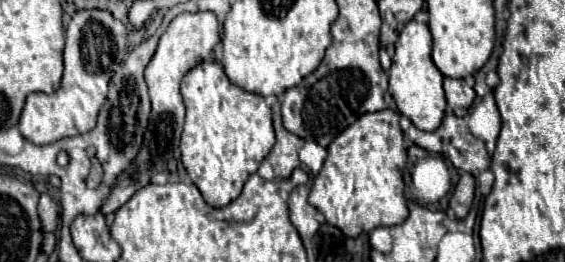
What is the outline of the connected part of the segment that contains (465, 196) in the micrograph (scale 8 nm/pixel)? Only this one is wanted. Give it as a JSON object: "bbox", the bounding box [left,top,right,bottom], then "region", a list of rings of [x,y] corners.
{"bbox":[450,174,476,218],"region":[[[462,174],[460,182],[454,188],[454,194],[450,198],[450,208],[456,212],[456,218],[464,218],[472,206],[474,200],[474,186],[476,180],[472,174]]]}

